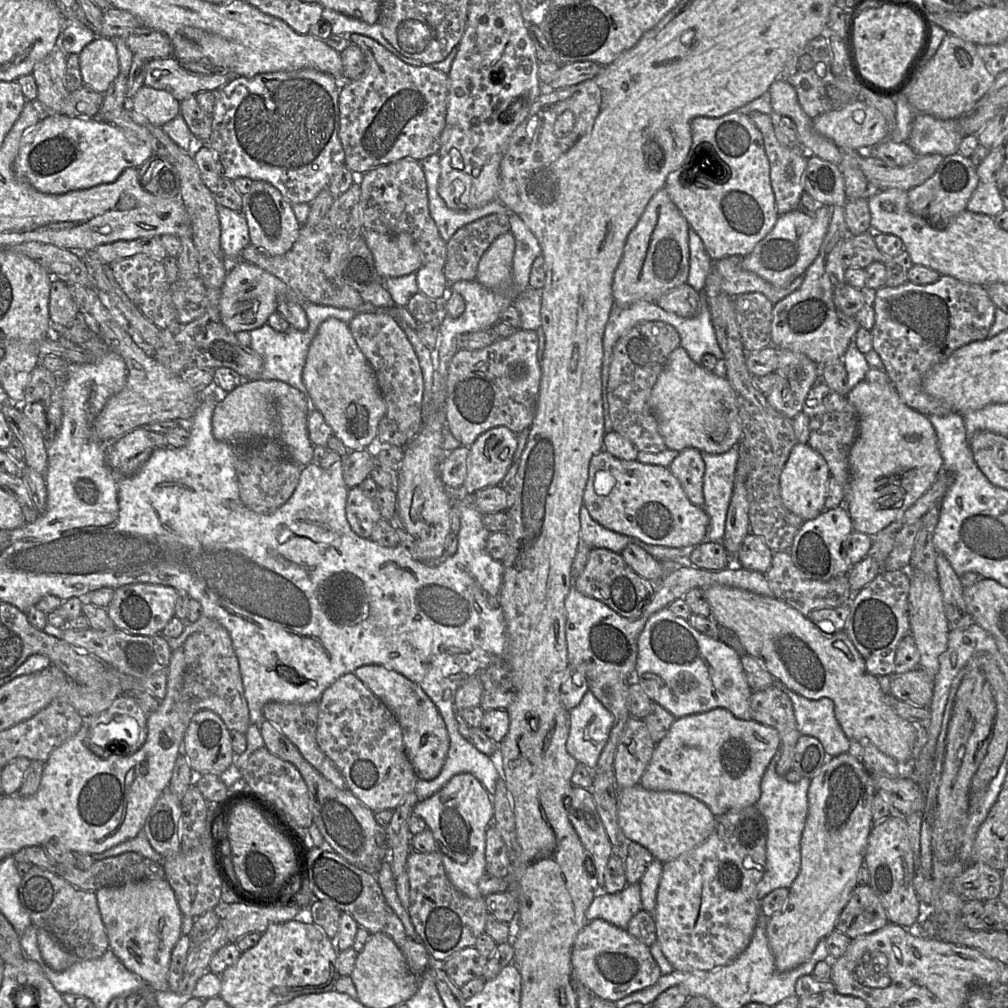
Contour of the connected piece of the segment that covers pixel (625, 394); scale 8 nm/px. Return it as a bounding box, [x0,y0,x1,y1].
[607,321,680,453]

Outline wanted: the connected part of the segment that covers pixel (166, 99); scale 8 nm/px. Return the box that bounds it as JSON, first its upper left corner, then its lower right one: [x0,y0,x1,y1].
[130,86,180,127]

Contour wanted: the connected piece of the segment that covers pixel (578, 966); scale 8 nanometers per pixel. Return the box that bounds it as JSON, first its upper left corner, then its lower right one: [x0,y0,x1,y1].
[571,919,661,1002]

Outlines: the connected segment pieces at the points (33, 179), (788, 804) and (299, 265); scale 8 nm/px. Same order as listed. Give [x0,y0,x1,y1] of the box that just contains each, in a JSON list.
[[14,113,152,194],[756,747,811,901],[241,172,364,309]]

